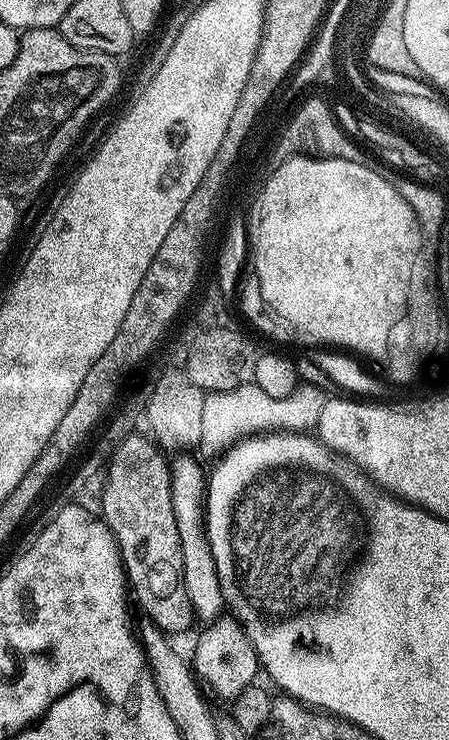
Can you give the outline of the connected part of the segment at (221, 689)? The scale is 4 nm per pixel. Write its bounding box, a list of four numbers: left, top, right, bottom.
[190,618,261,702]

